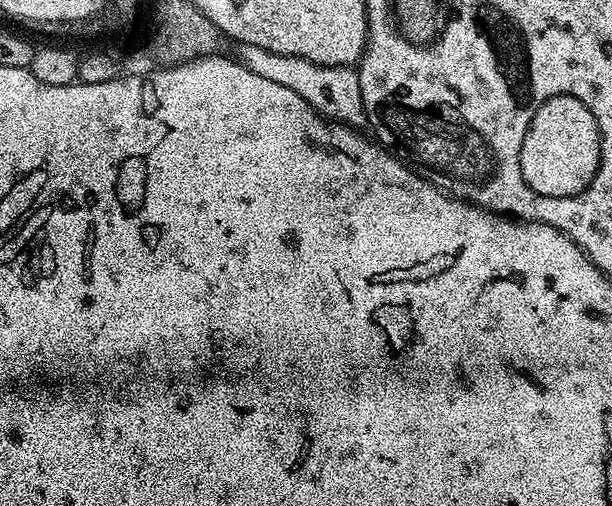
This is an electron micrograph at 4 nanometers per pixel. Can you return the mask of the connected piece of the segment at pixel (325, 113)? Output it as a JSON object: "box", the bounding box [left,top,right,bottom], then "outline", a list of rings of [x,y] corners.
{"box":[238,44,368,130],"outline":[[[249,44],[243,45],[239,50],[241,51],[238,53],[239,59],[251,72],[262,78],[270,78],[270,82],[278,82],[294,90],[298,98],[305,100],[325,120],[347,124],[349,128],[357,130],[367,125],[368,115],[362,106],[362,86],[358,86],[358,74],[355,67],[322,66],[306,58],[274,54],[262,50],[262,46],[250,46]]]}

